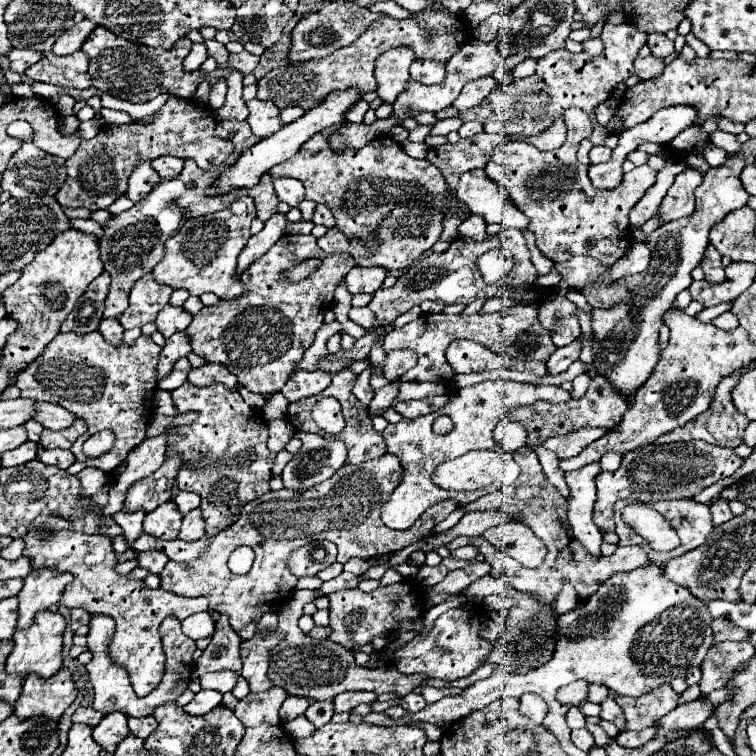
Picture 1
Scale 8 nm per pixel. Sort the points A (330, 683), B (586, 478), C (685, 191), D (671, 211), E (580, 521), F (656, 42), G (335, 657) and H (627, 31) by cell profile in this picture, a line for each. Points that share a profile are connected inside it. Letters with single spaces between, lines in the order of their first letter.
A G
B E
C D
F
H

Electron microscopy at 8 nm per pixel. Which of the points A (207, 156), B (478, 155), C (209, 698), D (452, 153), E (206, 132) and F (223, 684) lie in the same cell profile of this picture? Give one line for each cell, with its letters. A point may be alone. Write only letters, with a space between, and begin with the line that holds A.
A E
B D
C
F

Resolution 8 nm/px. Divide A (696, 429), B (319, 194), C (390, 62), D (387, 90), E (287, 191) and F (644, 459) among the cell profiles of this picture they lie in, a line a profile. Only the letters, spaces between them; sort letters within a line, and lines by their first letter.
A
B
C D
E
F

